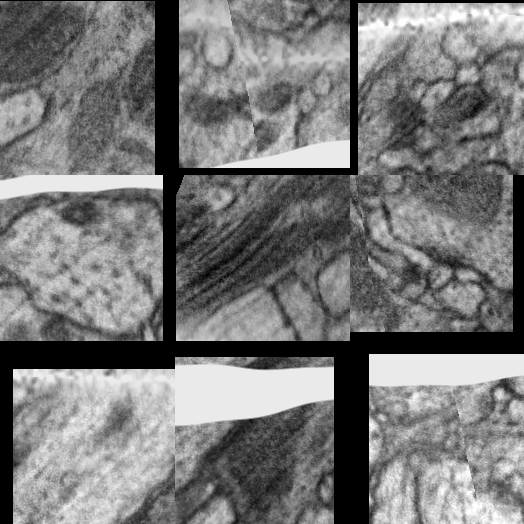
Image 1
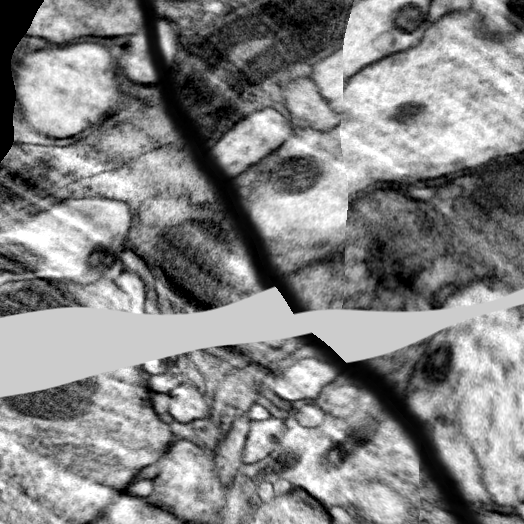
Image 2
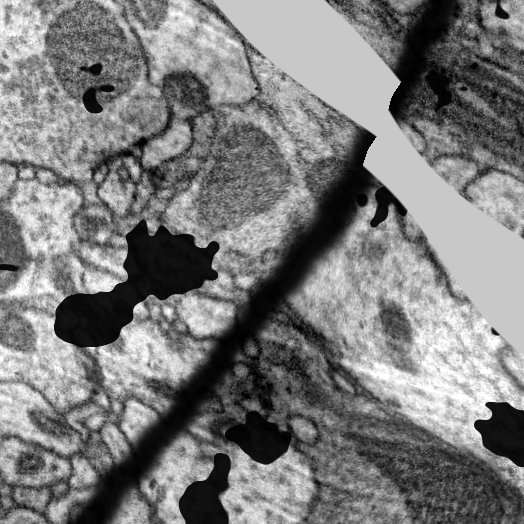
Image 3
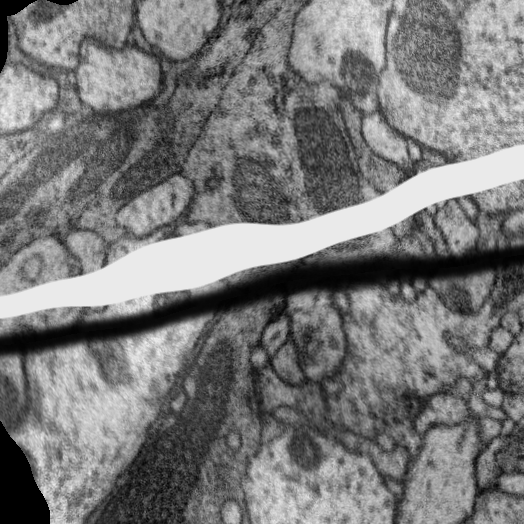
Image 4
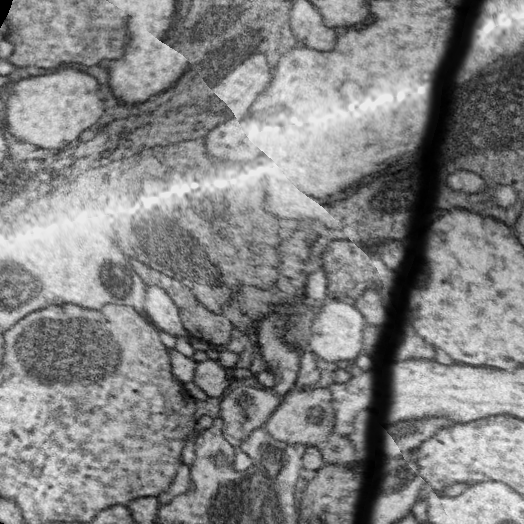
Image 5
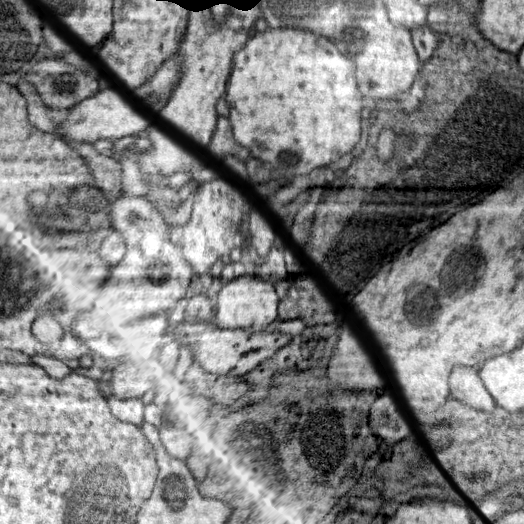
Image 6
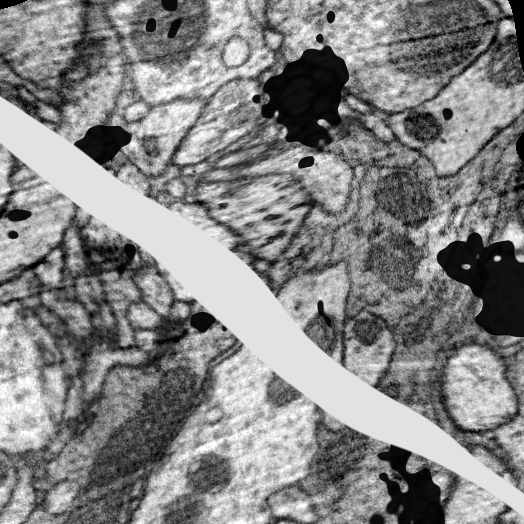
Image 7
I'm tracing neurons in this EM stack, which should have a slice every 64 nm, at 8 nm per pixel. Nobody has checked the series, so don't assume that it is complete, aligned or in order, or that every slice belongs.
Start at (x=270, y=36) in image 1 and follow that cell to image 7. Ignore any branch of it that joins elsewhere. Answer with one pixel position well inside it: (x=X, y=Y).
(x=176, y=189)

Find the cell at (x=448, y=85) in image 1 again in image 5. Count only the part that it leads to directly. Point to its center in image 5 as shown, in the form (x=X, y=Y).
(x=392, y=253)

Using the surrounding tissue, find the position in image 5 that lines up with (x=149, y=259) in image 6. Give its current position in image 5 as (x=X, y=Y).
(x=316, y=431)

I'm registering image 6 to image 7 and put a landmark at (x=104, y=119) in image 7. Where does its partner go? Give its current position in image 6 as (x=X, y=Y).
(x=125, y=207)

